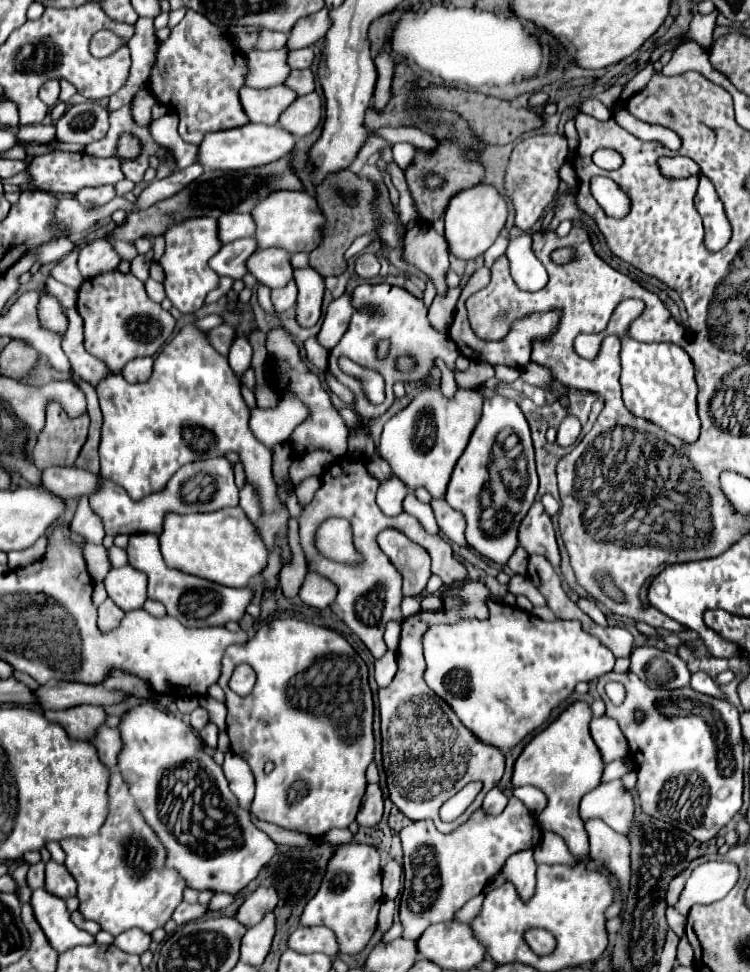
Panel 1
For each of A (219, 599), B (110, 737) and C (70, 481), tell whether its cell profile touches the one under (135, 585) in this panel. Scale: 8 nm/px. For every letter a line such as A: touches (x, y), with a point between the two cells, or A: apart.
A: touches (146, 577)
B: apart
C: apart

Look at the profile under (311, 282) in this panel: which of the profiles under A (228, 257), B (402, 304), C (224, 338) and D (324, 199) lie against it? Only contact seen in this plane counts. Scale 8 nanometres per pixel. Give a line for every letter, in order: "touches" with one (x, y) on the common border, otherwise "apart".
A: apart
B: apart
C: apart
D: touches (316, 270)

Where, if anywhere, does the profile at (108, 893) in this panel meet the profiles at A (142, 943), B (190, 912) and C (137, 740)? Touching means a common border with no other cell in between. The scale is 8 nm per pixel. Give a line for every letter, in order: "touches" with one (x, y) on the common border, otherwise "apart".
A: touches (134, 927)
B: touches (176, 908)
C: touches (150, 827)

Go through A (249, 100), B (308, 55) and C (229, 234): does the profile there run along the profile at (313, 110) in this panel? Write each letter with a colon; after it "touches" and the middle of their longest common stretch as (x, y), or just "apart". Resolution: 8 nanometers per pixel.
A: touches (285, 109)
B: apart
C: apart

